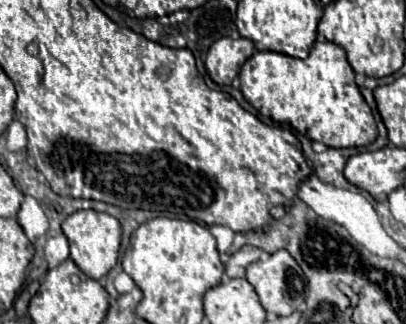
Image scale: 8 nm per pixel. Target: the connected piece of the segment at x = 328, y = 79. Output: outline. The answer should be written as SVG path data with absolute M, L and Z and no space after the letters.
M316 40L306 60L292 58L278 52L256 52L248 58L240 70L240 90L244 98L266 118L272 118L280 124L290 124L300 134L306 134L310 140L324 142L330 148L350 148L350 146L366 146L374 142L378 130L374 124L374 116L364 102L356 82L354 70L346 60L346 54L340 46L328 40Z

